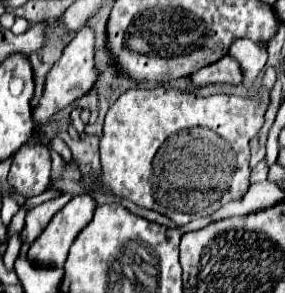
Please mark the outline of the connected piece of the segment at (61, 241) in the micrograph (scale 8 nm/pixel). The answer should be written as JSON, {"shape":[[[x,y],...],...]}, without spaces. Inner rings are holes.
{"shape":[[[90,194],[74,196],[46,226],[28,250],[28,260],[38,266],[64,266],[78,232],[92,220],[96,202]]]}

